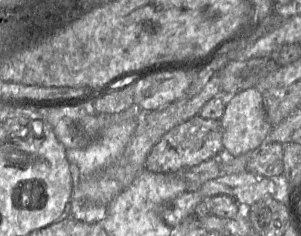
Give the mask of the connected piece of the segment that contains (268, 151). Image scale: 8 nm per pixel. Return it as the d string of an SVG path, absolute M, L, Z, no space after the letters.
M263 142L257 149L252 150L247 170L264 177L283 175L283 150L282 143Z

